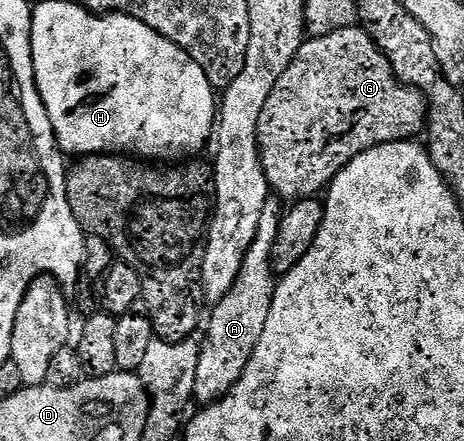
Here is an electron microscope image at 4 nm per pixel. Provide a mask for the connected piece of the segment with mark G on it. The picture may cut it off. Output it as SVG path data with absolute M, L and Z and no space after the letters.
M355 26L336 30L336 34L303 39L288 70L280 74L280 82L276 82L268 102L264 102L258 127L258 149L271 193L279 201L297 202L325 193L336 174L340 174L352 158L381 144L421 137L427 123L428 105L421 92L402 84L366 29Z

